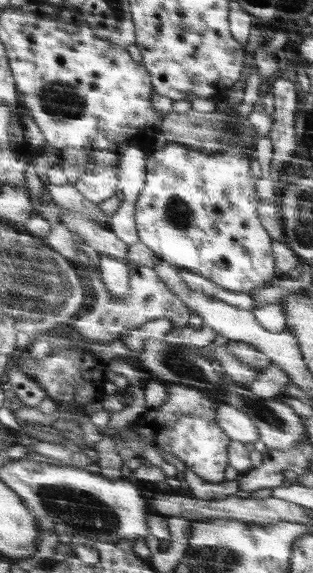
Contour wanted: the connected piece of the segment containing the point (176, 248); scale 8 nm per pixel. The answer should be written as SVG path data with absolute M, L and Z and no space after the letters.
M168 142L147 156L146 179L135 209L139 241L160 260L185 269L232 292L249 293L267 287L275 278L271 238L259 222L255 178L249 176L249 160L241 149L204 153L193 147Z

